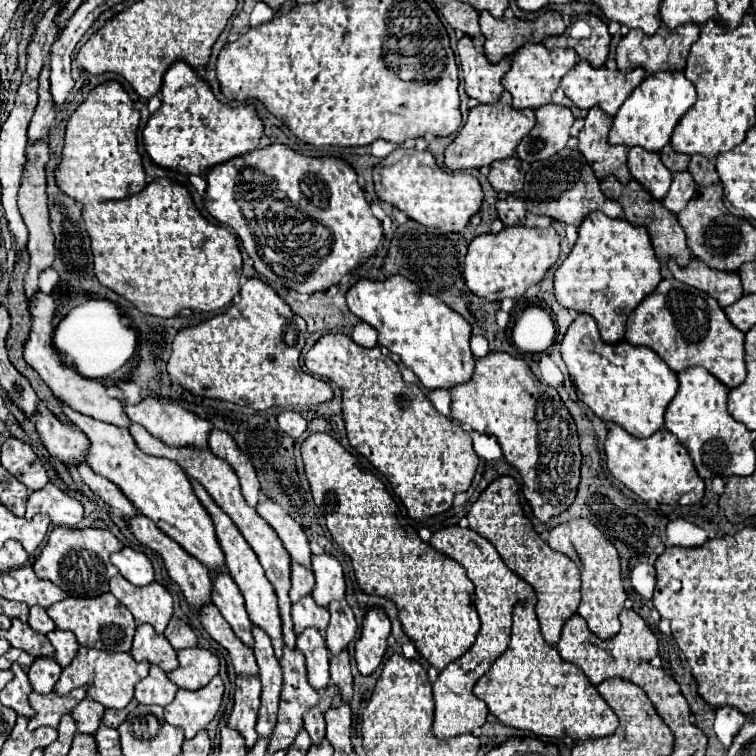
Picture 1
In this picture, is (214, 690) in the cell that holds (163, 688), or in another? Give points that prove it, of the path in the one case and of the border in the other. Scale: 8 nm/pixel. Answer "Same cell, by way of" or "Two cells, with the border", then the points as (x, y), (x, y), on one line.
Two cells, with the border (164, 708), (174, 701), (179, 688)

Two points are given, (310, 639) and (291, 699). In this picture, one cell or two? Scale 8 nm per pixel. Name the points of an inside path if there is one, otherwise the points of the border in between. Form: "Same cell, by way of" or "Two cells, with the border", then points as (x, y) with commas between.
Two cells, with the border (295, 648), (303, 653), (303, 658), (305, 658), (307, 667), (308, 681), (310, 682), (310, 685), (316, 691), (321, 692)

